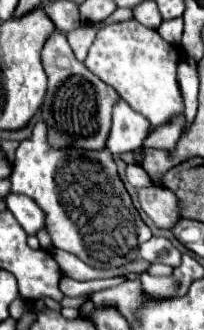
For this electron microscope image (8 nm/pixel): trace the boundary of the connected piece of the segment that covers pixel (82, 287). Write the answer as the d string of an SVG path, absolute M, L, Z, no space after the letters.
M62 276L59 282L59 288L65 296L78 297L100 291L102 289L114 287L122 283L124 280L124 277L115 277L81 282Z

